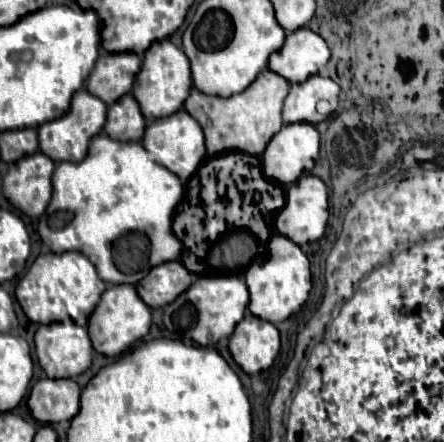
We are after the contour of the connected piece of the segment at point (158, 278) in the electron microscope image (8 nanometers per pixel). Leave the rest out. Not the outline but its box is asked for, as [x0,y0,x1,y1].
[137,260,193,308]

